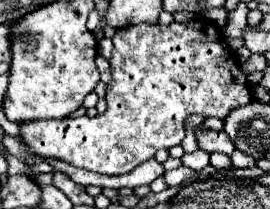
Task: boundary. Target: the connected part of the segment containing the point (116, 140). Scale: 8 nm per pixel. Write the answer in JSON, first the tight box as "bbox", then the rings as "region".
{"bbox":[20,18,252,176],"region":[[[194,18],[190,22],[172,22],[168,26],[160,26],[160,24],[136,24],[136,26],[126,26],[126,28],[120,28],[114,36],[112,36],[112,42],[114,42],[114,52],[112,52],[112,58],[110,58],[110,66],[112,66],[112,82],[108,84],[108,110],[102,114],[102,116],[94,116],[94,118],[88,118],[88,116],[82,116],[82,118],[64,118],[64,120],[42,120],[42,122],[28,122],[24,126],[20,126],[20,134],[22,134],[22,142],[30,148],[32,154],[36,156],[42,156],[42,158],[60,158],[60,160],[66,160],[78,168],[86,168],[90,172],[98,172],[98,174],[108,174],[108,176],[118,176],[118,174],[126,174],[130,170],[134,170],[138,164],[150,160],[160,148],[172,148],[176,144],[182,142],[182,138],[186,136],[186,118],[188,116],[204,116],[204,118],[228,118],[228,114],[234,110],[234,108],[240,108],[240,106],[246,106],[248,102],[252,102],[252,90],[250,90],[250,84],[246,80],[246,74],[242,72],[240,64],[236,64],[236,58],[232,56],[230,50],[226,50],[222,46],[222,34],[218,32],[216,26],[212,26],[212,22],[204,20],[204,18]]]}

